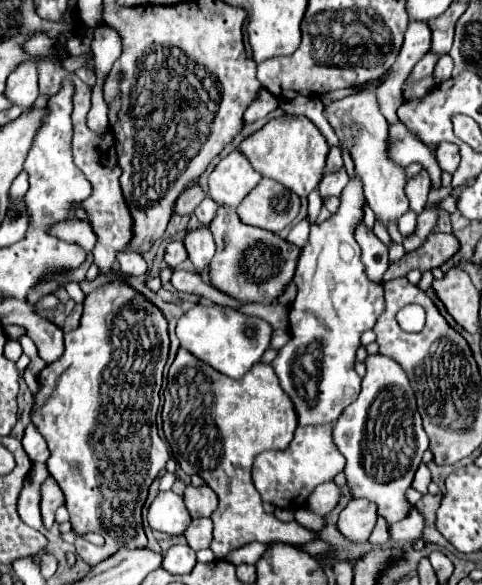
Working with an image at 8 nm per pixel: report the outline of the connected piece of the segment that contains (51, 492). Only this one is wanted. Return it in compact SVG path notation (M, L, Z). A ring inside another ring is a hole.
M53 477L44 479L44 483L40 487L40 493L42 493L40 509L42 509L44 527L50 529L54 525L54 513L56 513L58 507L64 505L64 495Z

